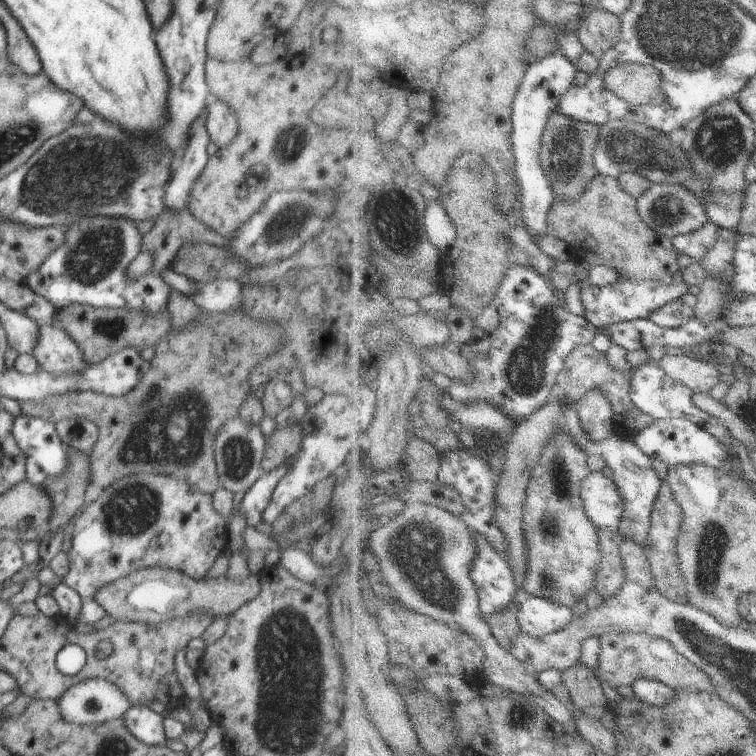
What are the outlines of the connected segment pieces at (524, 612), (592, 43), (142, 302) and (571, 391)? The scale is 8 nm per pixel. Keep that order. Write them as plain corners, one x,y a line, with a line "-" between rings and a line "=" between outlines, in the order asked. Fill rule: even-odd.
524,597
522,604
520,629
532,636
548,636
558,630
564,630
576,617
570,606
558,604
550,598
=
599,8
579,28
579,37
590,53
605,54
622,40
623,17
=
90,216
82,218
76,224
70,224
63,229
65,236
62,244
52,250
36,272
26,276
24,284
46,298
56,309
63,309
70,305
90,304
94,308
128,308
128,310
142,310
144,314
158,314
167,308
170,300
171,288
158,274
145,275
132,280
126,276
128,264
142,251
142,237
136,222
122,218
122,216
=
592,343
589,345
578,346
564,364
564,370
558,376
559,388
575,403
584,400
586,394
590,394
591,390
599,389
605,394
608,394
608,402
612,402
614,407
614,414
618,416
625,416
628,418
625,422
622,422
624,426
628,427
631,432
641,433
649,426
652,426
657,419
650,414
645,414
644,410
640,408
634,402
632,396
632,382
634,382
634,376
636,376
636,369
628,370
628,372
622,372
620,368
612,368
610,360
606,360
606,353
596,350

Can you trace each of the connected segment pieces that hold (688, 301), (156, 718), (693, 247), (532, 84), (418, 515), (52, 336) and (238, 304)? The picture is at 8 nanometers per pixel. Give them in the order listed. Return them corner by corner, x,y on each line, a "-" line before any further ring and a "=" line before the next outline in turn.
688,294
668,306
660,308
652,314
652,320
660,326
668,328
684,328
688,326
698,314
698,295
=
133,706
122,714
126,730
146,746
162,746
167,740
164,721
160,714
147,706
=
710,220
704,228
696,232
677,236
675,238
676,250
680,254
691,256
694,261
702,261
702,258
716,246
720,230
721,227
714,220
=
556,52
554,56
542,59
542,62
534,62
529,66
523,86
518,91
514,108
514,152
516,153
517,176
522,186
522,213
527,225
526,230
535,239
540,240
548,233
548,220
552,207
555,205
556,194
552,188
550,176
544,172
540,150
542,148
542,136
548,126
550,117
560,106
562,98
569,90
576,86
576,78
580,72
577,64
574,64
566,54
=
412,503
406,505
405,510
396,515
391,523
379,523
370,540
363,545
382,560
392,588
406,606
470,633
483,646
487,652
484,670
488,682
543,699
543,706
558,722
566,728
578,729
574,712
568,710
569,706
561,702
552,690
540,683
538,670
516,660
514,654
498,642
480,608
480,592
472,578
474,562
480,550
473,529
463,517
430,503
=
51,322
39,328
33,355
40,369
50,372
52,376
64,376
68,372
84,372
90,366
78,344
64,328
=
214,278
206,282
194,282
194,293
188,295
193,302
207,312
228,312
242,309
242,287
240,283
226,278

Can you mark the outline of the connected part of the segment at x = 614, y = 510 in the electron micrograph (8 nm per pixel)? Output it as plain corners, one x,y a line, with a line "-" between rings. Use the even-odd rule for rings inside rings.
592,471
583,482
582,496
586,512
599,530
621,530
625,497
613,478
603,471

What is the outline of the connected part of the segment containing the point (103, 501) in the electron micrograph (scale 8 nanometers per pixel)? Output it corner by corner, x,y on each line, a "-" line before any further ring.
140,472
116,480
103,489
102,494
88,504
88,508
79,511
78,516
72,520
69,529
73,533
75,543
67,553
70,569
64,582
72,590
79,592
84,601
88,601
105,584
145,568
165,567
184,571
186,576
194,580
205,579
216,558
227,550
229,542
228,520
222,518
212,504
211,495
190,486
187,479
183,480
174,475

